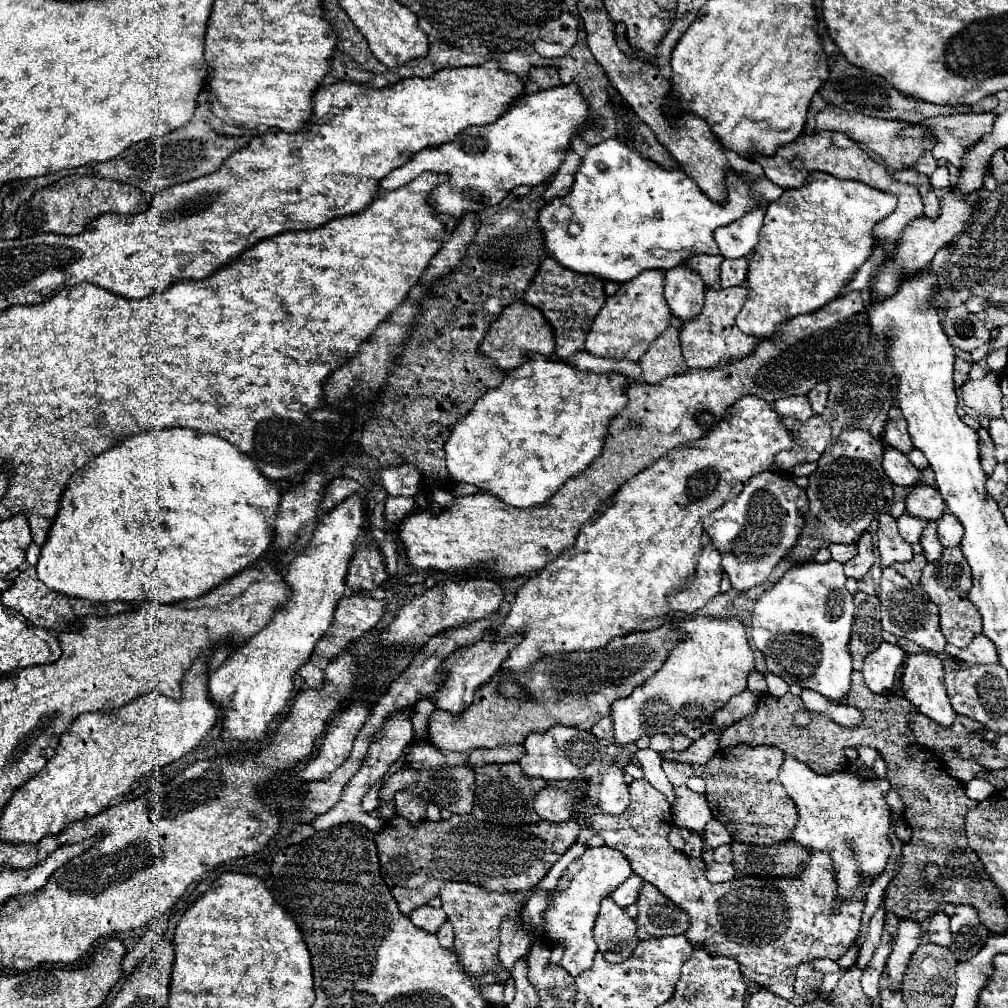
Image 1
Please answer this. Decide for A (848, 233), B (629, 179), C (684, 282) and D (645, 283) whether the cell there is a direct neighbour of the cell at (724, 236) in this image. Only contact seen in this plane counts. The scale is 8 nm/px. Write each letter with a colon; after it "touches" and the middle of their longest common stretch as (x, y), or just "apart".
A: touches (759, 231)
B: touches (731, 222)
C: apart
D: apart

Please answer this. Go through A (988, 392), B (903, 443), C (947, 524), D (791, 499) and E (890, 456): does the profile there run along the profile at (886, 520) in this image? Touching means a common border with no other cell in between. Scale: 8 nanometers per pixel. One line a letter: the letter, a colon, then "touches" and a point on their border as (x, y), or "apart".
A: apart
B: apart
C: apart
D: apart
E: apart

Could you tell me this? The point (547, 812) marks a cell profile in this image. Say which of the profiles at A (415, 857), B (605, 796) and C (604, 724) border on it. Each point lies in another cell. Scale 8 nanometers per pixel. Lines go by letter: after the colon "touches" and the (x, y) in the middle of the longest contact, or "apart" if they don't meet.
A: touches (554, 821)
B: apart
C: apart

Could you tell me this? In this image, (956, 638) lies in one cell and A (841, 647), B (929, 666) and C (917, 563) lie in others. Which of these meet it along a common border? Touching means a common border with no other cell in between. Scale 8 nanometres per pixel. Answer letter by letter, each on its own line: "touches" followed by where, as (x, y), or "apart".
A: apart
B: apart
C: touches (921, 572)

